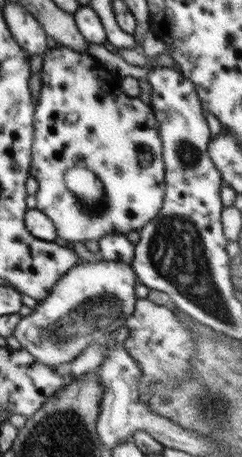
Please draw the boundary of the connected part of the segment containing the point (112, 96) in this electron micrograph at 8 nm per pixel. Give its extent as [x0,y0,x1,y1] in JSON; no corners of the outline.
[30,45,165,244]

